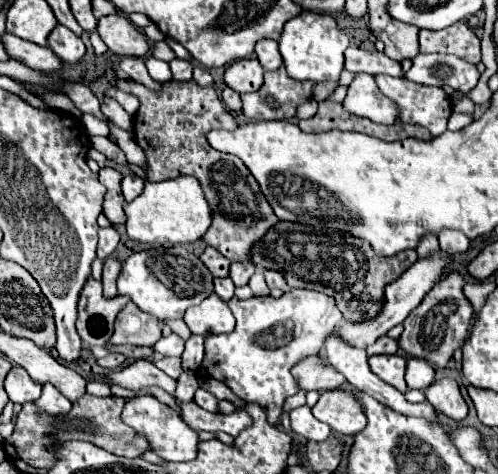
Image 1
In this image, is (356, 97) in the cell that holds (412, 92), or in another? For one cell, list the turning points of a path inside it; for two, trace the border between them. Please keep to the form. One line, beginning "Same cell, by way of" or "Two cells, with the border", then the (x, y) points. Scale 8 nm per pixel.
Two cells, with the border (374, 76), (378, 89), (380, 89), (380, 91), (386, 97), (388, 97), (389, 100), (392, 100), (393, 104), (396, 104), (396, 122)

